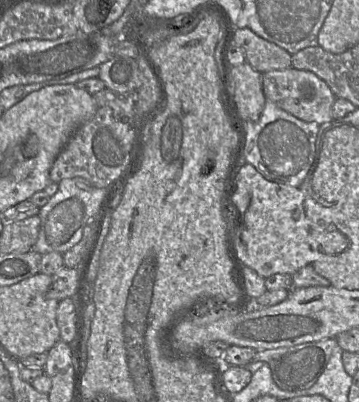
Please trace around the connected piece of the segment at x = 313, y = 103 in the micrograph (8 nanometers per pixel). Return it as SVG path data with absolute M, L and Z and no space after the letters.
M293 67L262 73L262 88L266 100L305 122L319 125L333 120L332 106L336 100L329 86L313 72Z

